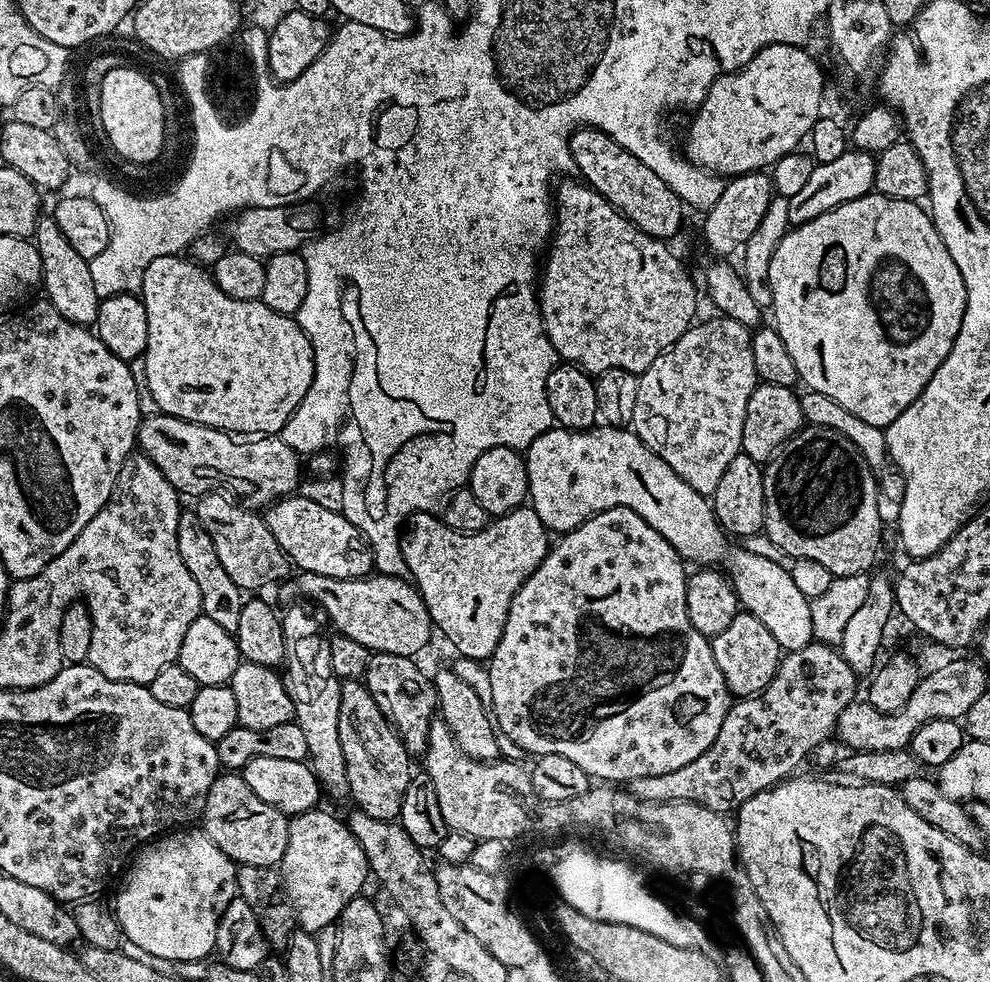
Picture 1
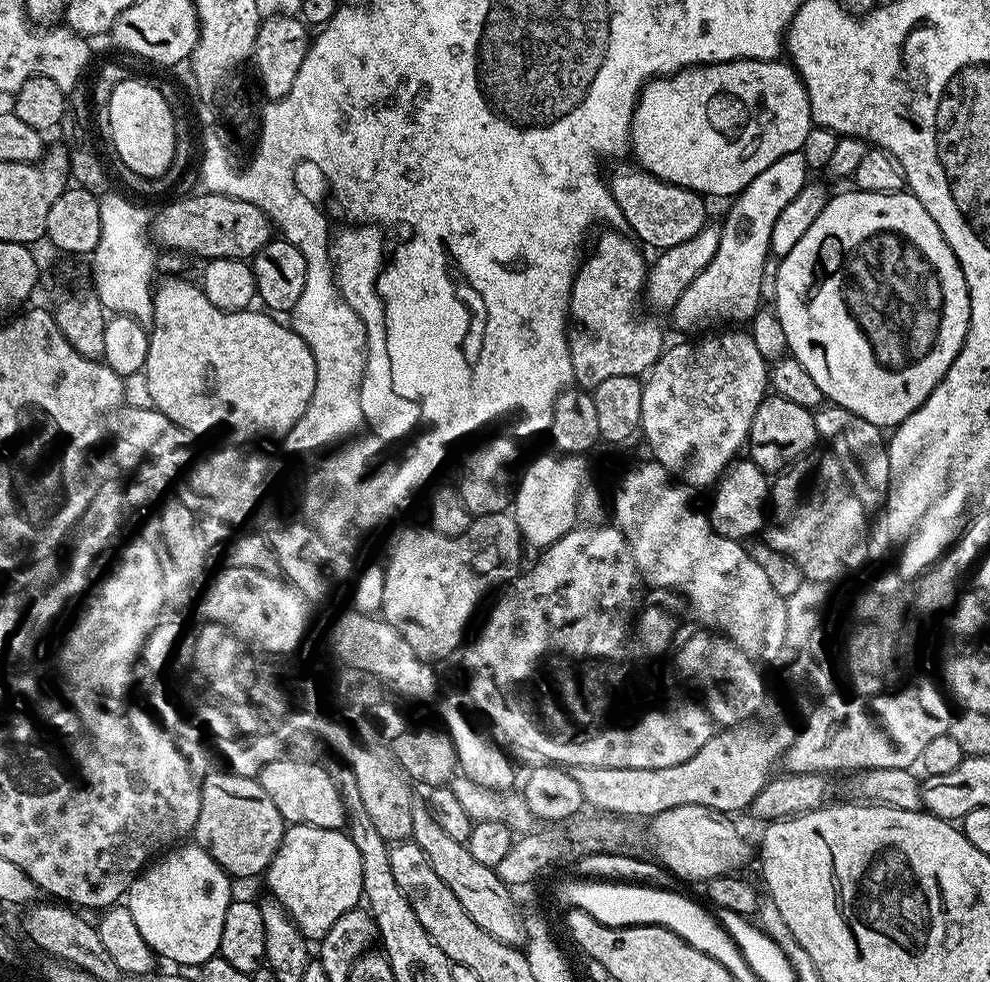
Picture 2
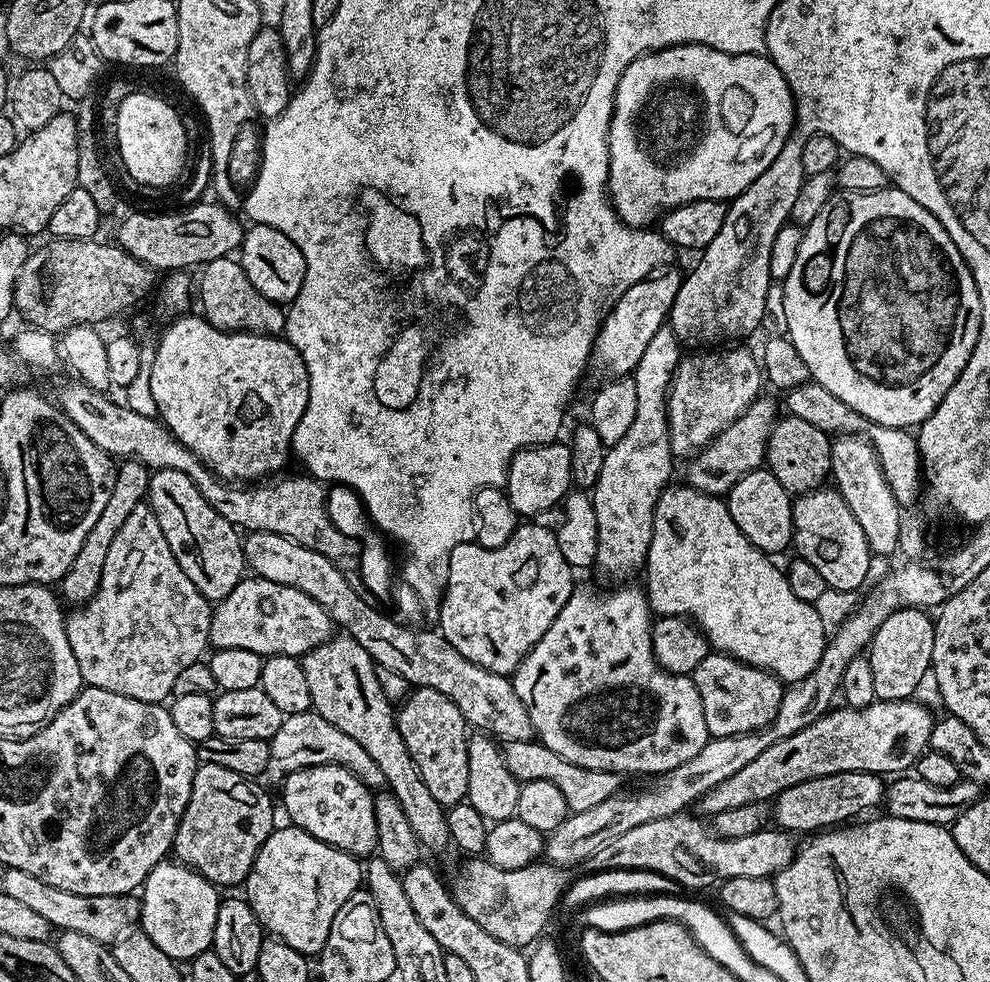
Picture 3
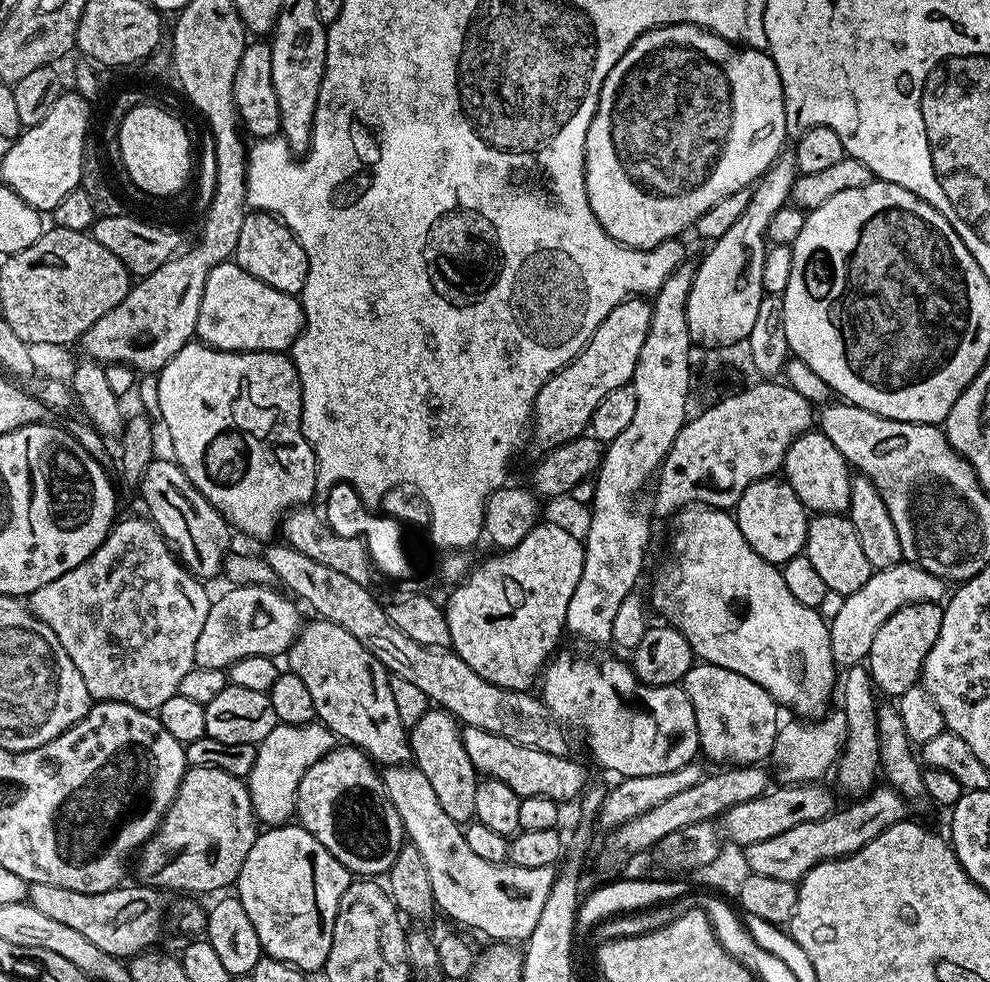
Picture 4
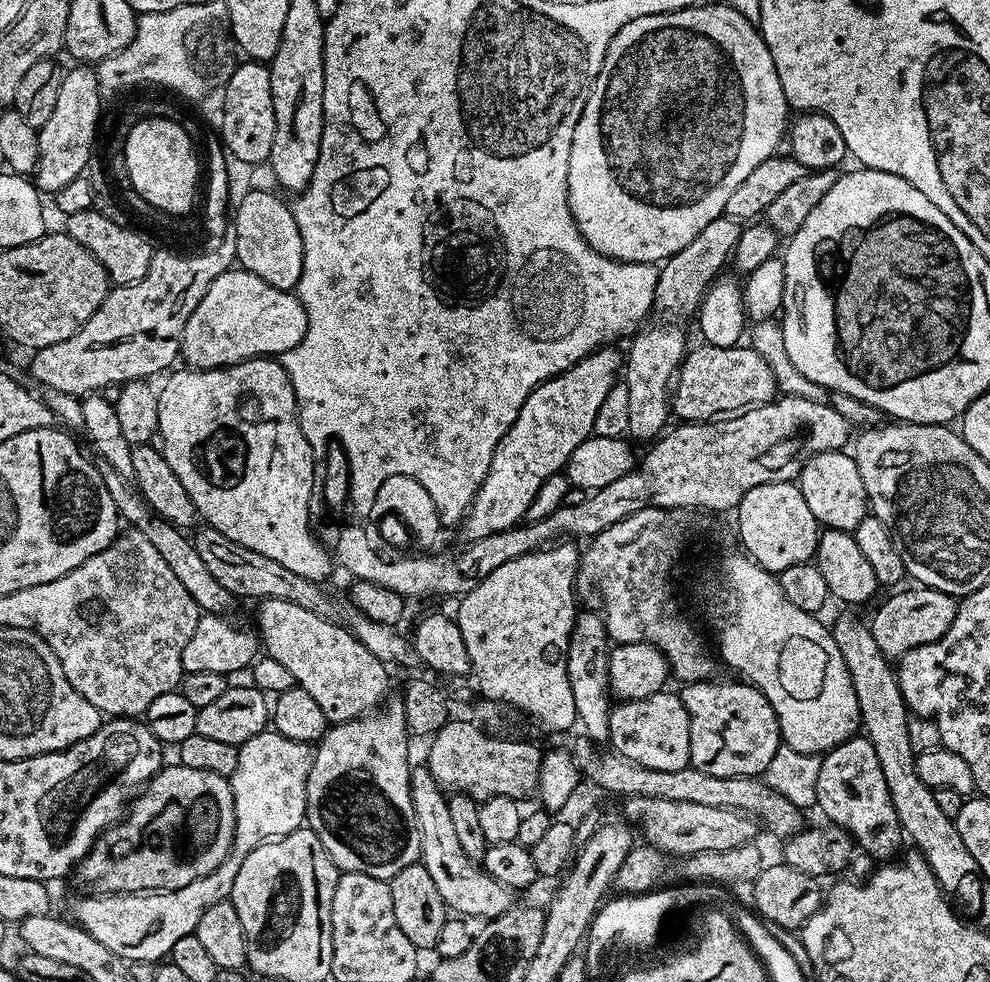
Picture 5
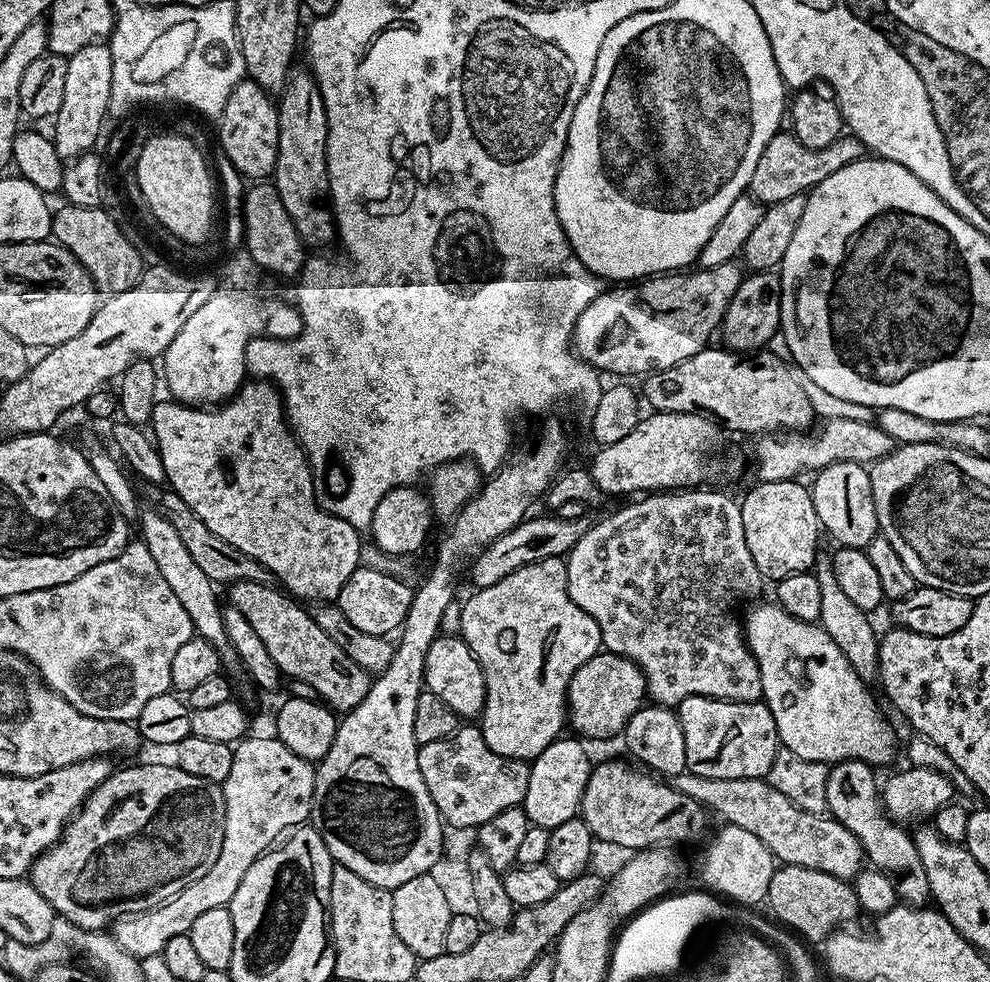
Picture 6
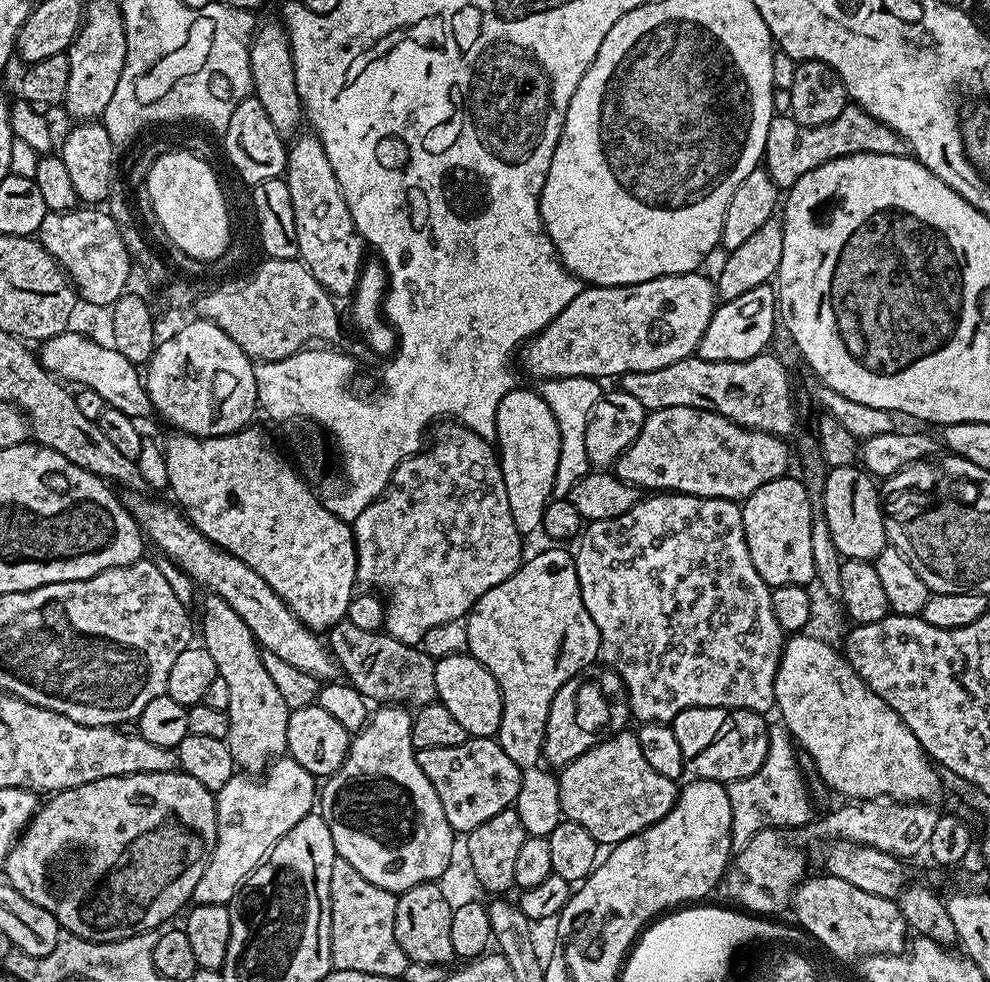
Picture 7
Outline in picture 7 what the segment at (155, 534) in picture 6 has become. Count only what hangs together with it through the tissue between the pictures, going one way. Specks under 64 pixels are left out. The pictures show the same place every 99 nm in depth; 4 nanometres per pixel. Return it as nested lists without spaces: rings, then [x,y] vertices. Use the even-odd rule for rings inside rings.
[[[211,594],[205,595],[204,609],[198,616],[198,636],[202,639],[202,647],[214,658],[216,675],[221,676],[226,681],[226,687],[230,689],[230,706],[228,707],[228,721],[230,730],[228,731],[228,749],[234,758],[237,769],[248,774],[260,774],[272,763],[273,760],[281,759],[287,753],[288,743],[286,742],[286,726],[288,725],[288,713],[290,709],[286,706],[286,701],[282,699],[282,693],[278,686],[274,686],[274,681],[270,678],[270,673],[266,671],[266,666],[262,662],[261,647],[252,637],[250,626],[230,610],[222,598]]]

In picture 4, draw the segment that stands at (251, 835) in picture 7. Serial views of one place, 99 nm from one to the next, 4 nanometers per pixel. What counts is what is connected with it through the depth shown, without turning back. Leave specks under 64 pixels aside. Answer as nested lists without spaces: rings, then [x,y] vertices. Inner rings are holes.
[[[319,722],[310,724],[277,723],[276,728],[270,730],[270,734],[266,734],[266,738],[262,738],[262,742],[256,745],[254,766],[246,778],[252,809],[261,825],[283,826],[293,819],[298,786],[302,782],[306,770],[310,770],[310,766],[314,766],[314,762],[321,760],[328,752],[337,747],[337,744],[338,738],[335,734],[325,724]],[[50,882],[28,885],[27,903],[51,920],[63,922],[78,930],[78,934],[90,938],[98,950],[111,956],[131,958],[138,952],[151,949],[164,928],[164,900],[159,891],[147,886],[111,888],[102,894],[78,894],[78,890],[66,890],[62,886],[50,886]]]

